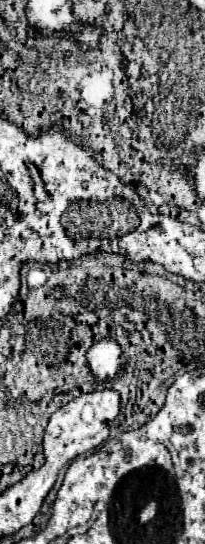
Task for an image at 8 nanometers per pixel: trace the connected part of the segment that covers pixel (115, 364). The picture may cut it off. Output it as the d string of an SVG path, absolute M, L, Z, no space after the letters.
M104 338L100 342L96 342L88 356L88 364L94 372L94 376L100 382L108 382L112 376L116 376L116 372L120 372L122 364L124 364L124 356L122 356L122 346L118 342L114 342L112 338Z

